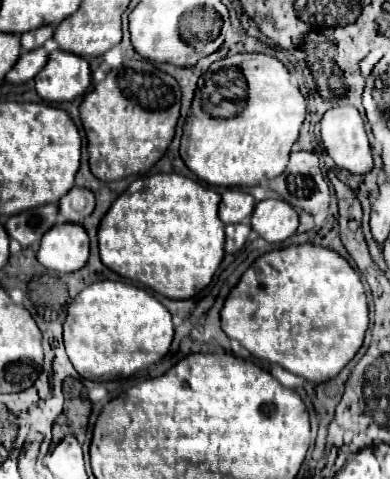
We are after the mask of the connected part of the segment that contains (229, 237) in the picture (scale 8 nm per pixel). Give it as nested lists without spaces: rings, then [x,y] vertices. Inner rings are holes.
[[[226,225],[226,243],[224,243],[224,251],[226,253],[236,253],[244,247],[248,233],[250,233],[250,225]]]

